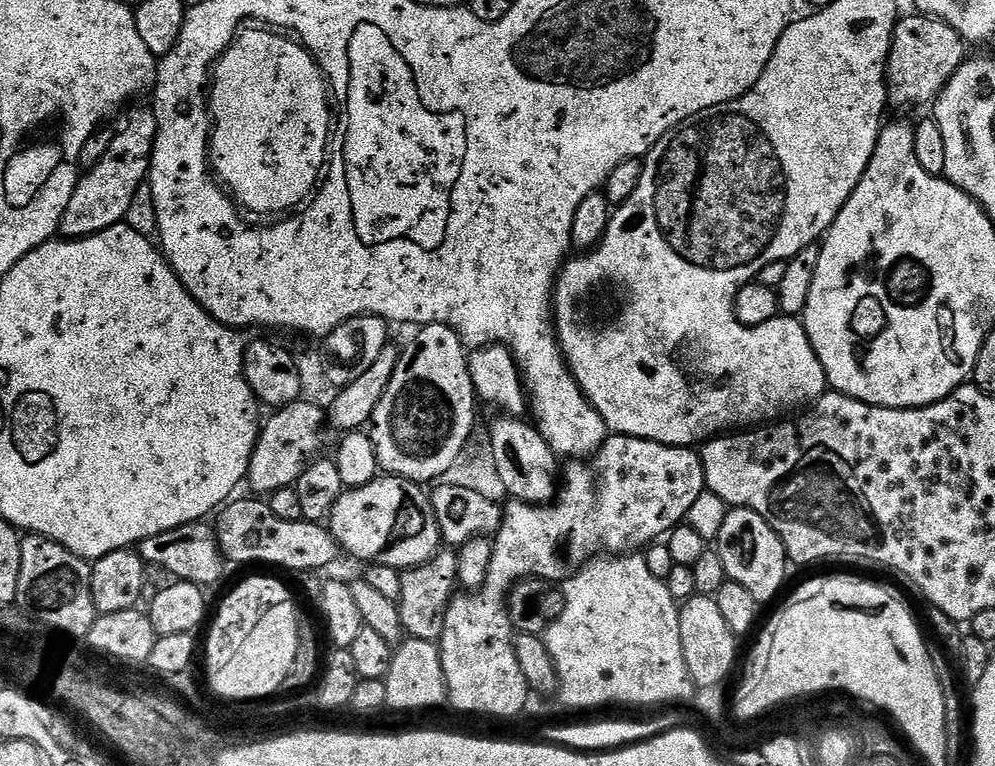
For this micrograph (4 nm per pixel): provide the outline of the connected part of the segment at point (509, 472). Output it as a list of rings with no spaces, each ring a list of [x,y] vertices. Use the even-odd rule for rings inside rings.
[[[507,414],[498,416],[490,426],[488,444],[494,452],[494,459],[502,478],[505,493],[513,500],[521,500],[527,504],[550,504],[558,495],[558,457],[552,447],[542,438],[542,434],[535,426],[524,418],[517,418]]]

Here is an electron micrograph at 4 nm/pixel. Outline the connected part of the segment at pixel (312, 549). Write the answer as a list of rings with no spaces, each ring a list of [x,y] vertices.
[[[260,498],[252,499],[256,500],[233,499],[223,505],[222,511],[215,517],[216,540],[220,544],[221,553],[231,563],[233,560],[236,564],[273,564],[276,568],[289,568],[292,572],[316,572],[319,568],[328,568],[335,562],[338,545],[331,531],[323,523],[305,519],[286,521],[278,518],[268,502]]]

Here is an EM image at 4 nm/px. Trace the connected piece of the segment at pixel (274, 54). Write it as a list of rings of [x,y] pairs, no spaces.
[[[264,26],[248,27],[245,27],[233,39],[232,43],[221,54],[220,59],[216,61],[210,72],[210,91],[206,96],[206,103],[210,113],[208,155],[210,157],[210,168],[214,173],[215,179],[227,189],[233,201],[245,213],[253,212],[256,216],[272,216],[268,218],[276,218],[281,214],[288,214],[293,210],[299,209],[313,195],[314,189],[317,187],[318,181],[325,171],[326,163],[324,164],[324,155],[328,152],[328,131],[332,128],[332,108],[328,105],[330,85],[324,78],[324,71],[320,69],[320,65],[317,64],[316,59],[312,57],[311,52],[303,44],[297,42],[295,39],[289,38],[287,35],[281,34],[279,31],[269,30]]]

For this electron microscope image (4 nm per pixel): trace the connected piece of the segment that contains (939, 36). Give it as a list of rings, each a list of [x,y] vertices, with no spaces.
[[[911,14],[897,19],[896,29],[892,35],[892,48],[888,52],[886,65],[886,83],[888,85],[888,103],[894,109],[912,108],[915,104],[931,105],[941,90],[948,84],[948,79],[958,71],[966,59],[966,41],[961,38],[945,20],[937,20],[934,16]]]

